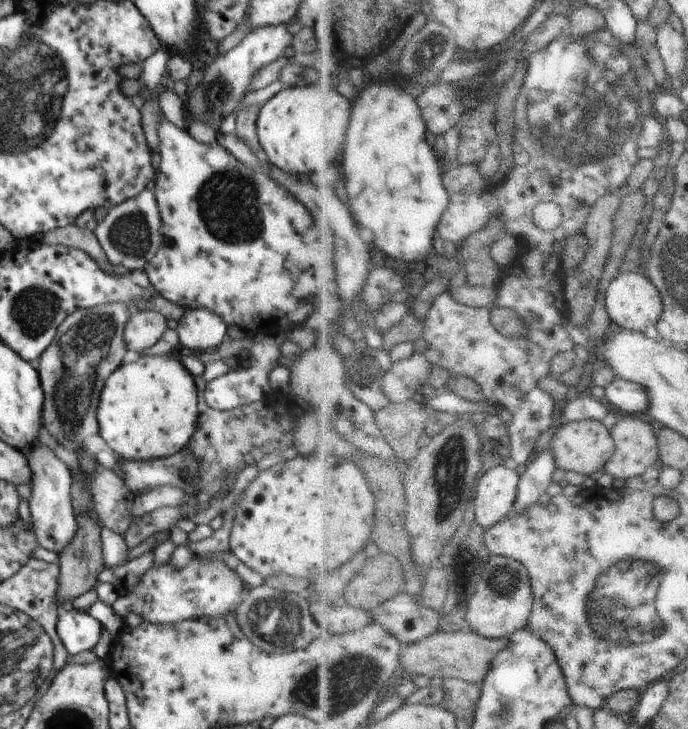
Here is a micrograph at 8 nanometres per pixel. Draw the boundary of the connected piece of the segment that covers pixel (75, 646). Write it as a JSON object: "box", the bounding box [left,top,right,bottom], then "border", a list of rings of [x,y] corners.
{"box":[57,609,102,656],"border":[[[58,609],[57,633],[70,656],[92,651],[98,644],[102,625],[93,616],[78,609]]]}

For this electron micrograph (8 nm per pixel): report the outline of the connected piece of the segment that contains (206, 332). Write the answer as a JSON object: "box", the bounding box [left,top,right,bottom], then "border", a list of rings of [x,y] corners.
{"box":[178,309,227,353],"border":[[[186,309],[178,322],[179,342],[194,352],[204,353],[204,350],[220,348],[225,344],[227,324],[220,315],[208,309]]]}

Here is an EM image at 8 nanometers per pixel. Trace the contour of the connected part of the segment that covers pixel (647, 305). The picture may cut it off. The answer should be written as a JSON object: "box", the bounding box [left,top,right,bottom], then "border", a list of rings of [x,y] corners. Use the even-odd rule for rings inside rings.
{"box":[607,273,665,333],"border":[[[621,273],[607,294],[607,305],[615,327],[655,333],[665,314],[665,298],[647,273]]]}

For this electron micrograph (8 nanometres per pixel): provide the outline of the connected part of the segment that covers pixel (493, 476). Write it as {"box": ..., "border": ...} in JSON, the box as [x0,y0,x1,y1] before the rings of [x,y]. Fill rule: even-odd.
{"box":[474,466,521,530],"border":[[[497,466],[482,476],[474,497],[478,522],[490,530],[505,521],[514,512],[521,488],[520,469]]]}

